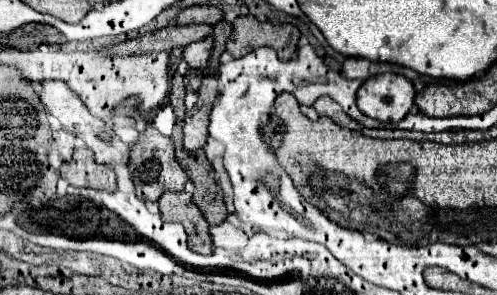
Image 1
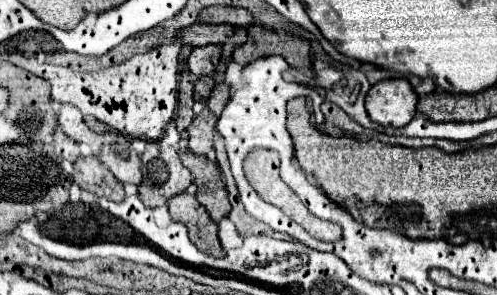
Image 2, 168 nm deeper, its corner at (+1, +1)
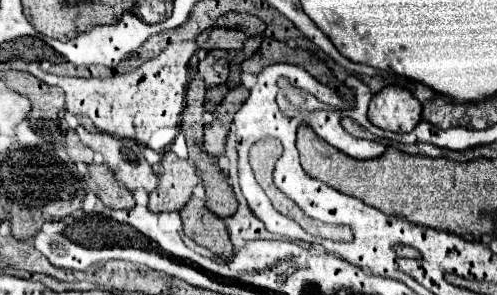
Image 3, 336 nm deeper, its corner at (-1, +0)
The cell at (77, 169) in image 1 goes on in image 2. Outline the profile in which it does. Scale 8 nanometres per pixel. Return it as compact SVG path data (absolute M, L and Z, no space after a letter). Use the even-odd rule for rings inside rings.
M79 157L75 161L73 181L81 185L81 189L95 193L99 197L107 197L111 201L123 201L125 191L121 181L117 181L111 171L97 157Z

